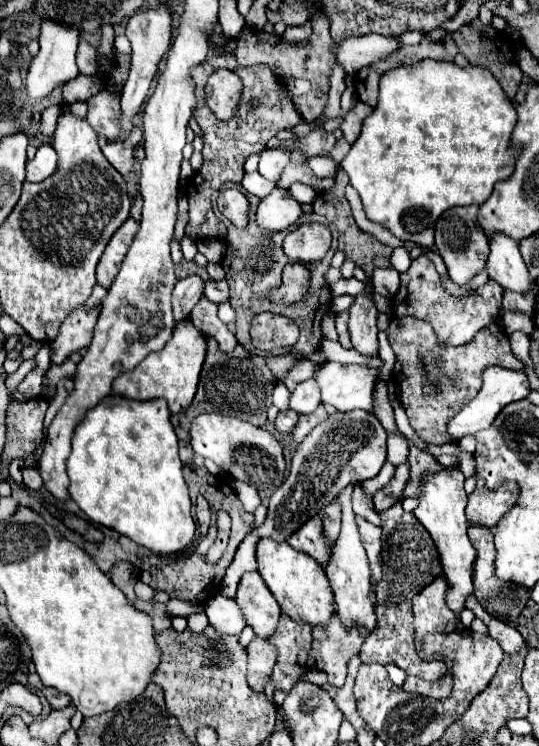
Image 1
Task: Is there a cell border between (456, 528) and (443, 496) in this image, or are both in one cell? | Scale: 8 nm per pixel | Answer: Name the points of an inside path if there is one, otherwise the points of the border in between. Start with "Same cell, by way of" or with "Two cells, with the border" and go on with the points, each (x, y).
Same cell, by way of (450, 513)

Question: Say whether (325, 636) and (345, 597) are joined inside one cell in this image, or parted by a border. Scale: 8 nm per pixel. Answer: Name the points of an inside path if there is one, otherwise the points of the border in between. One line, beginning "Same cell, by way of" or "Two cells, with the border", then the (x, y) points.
Two cells, with the border (335, 614), (338, 614), (343, 626), (359, 626), (366, 633), (370, 633)

